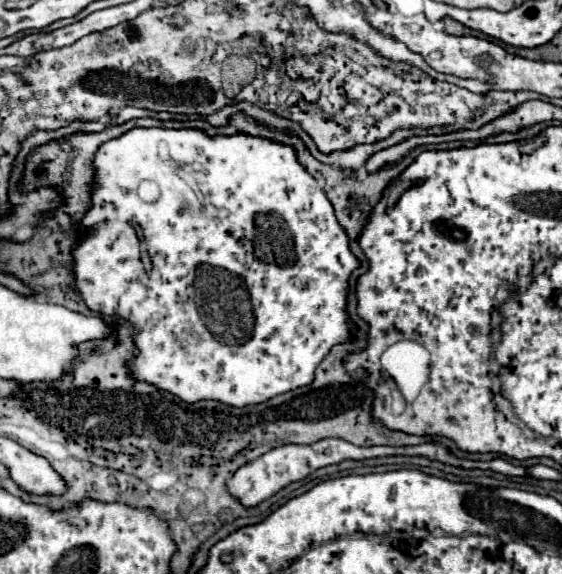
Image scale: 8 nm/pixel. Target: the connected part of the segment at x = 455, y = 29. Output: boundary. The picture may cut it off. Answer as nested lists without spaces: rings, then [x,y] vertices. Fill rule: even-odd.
[[[444,17],[442,21],[444,21],[444,31],[450,33],[450,35],[472,35],[472,37],[480,37],[480,39],[490,39],[488,35],[484,35],[484,33],[480,33],[480,31],[472,31],[472,29],[460,25],[458,21],[450,19],[450,17]]]

